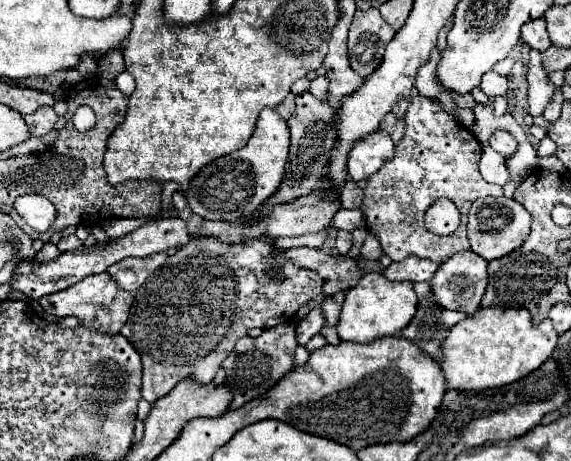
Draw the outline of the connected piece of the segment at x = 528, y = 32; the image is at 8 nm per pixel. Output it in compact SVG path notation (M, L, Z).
M541 17L541 19L535 19L535 21L529 21L529 23L525 23L525 27L521 29L521 39L523 39L525 43L529 43L531 49L545 51L545 49L551 45L545 27L547 27L547 23L545 23L543 17Z

